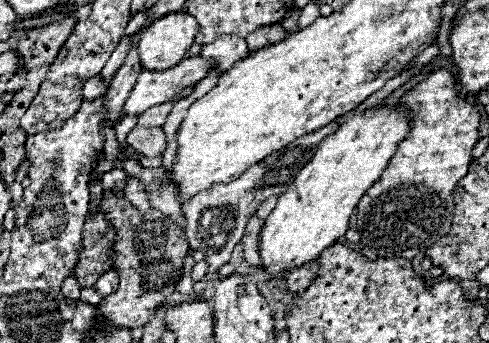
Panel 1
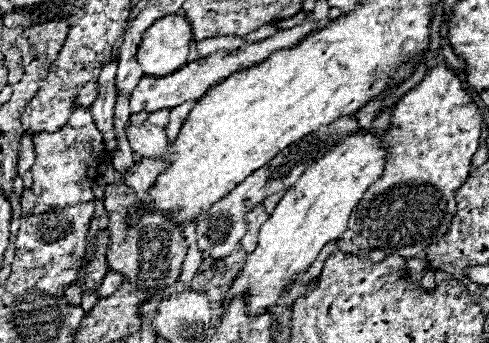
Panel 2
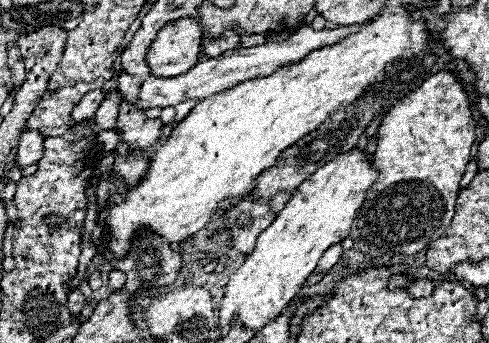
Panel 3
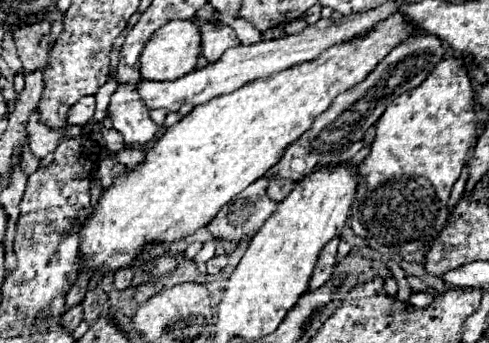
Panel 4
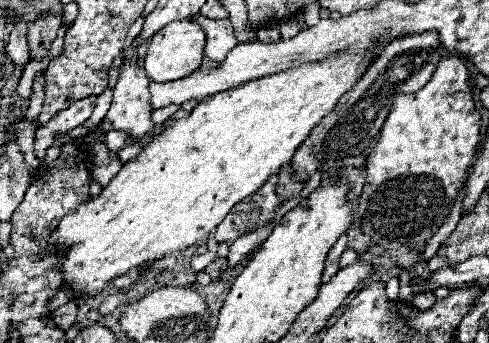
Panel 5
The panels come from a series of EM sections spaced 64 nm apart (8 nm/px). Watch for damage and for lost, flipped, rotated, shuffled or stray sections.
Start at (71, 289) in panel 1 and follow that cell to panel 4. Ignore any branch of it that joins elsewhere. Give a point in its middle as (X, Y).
(71, 320)

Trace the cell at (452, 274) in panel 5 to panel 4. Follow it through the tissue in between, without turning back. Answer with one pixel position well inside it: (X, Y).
(475, 275)

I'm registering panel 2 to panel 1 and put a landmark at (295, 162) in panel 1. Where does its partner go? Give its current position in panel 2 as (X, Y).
(294, 162)

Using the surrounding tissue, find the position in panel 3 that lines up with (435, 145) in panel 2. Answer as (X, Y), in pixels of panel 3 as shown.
(430, 150)

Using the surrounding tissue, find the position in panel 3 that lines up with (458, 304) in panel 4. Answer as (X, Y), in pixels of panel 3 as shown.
(455, 299)

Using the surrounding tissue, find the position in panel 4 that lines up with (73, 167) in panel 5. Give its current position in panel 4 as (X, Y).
(78, 165)

